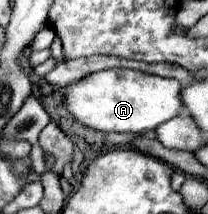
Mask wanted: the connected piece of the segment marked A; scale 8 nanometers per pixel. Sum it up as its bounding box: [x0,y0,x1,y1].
[63,69,183,133]

